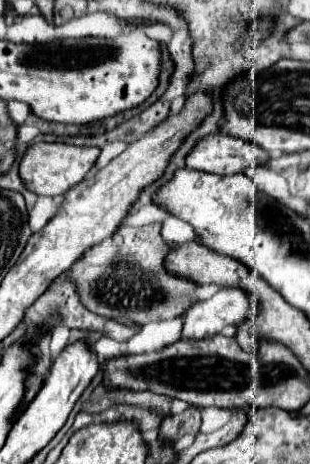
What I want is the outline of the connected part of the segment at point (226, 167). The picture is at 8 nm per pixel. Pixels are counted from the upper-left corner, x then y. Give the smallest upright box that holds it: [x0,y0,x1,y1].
[185,134,267,174]

